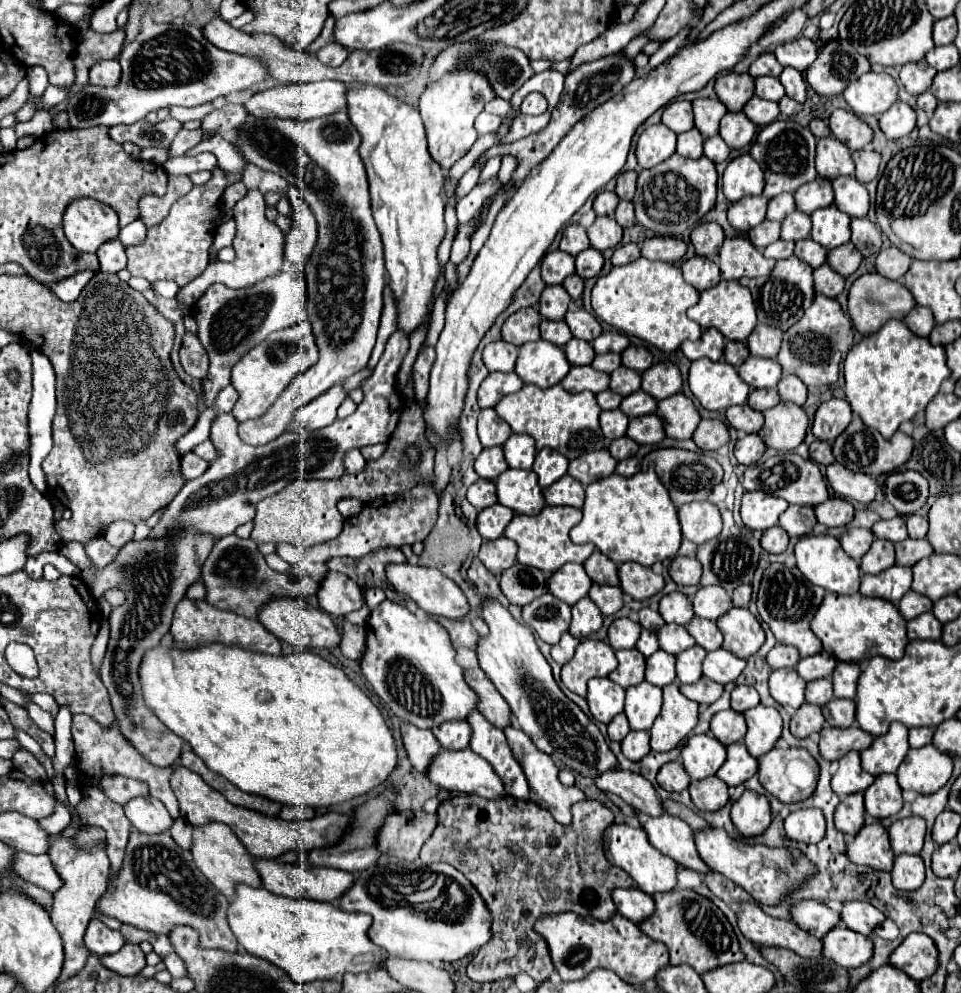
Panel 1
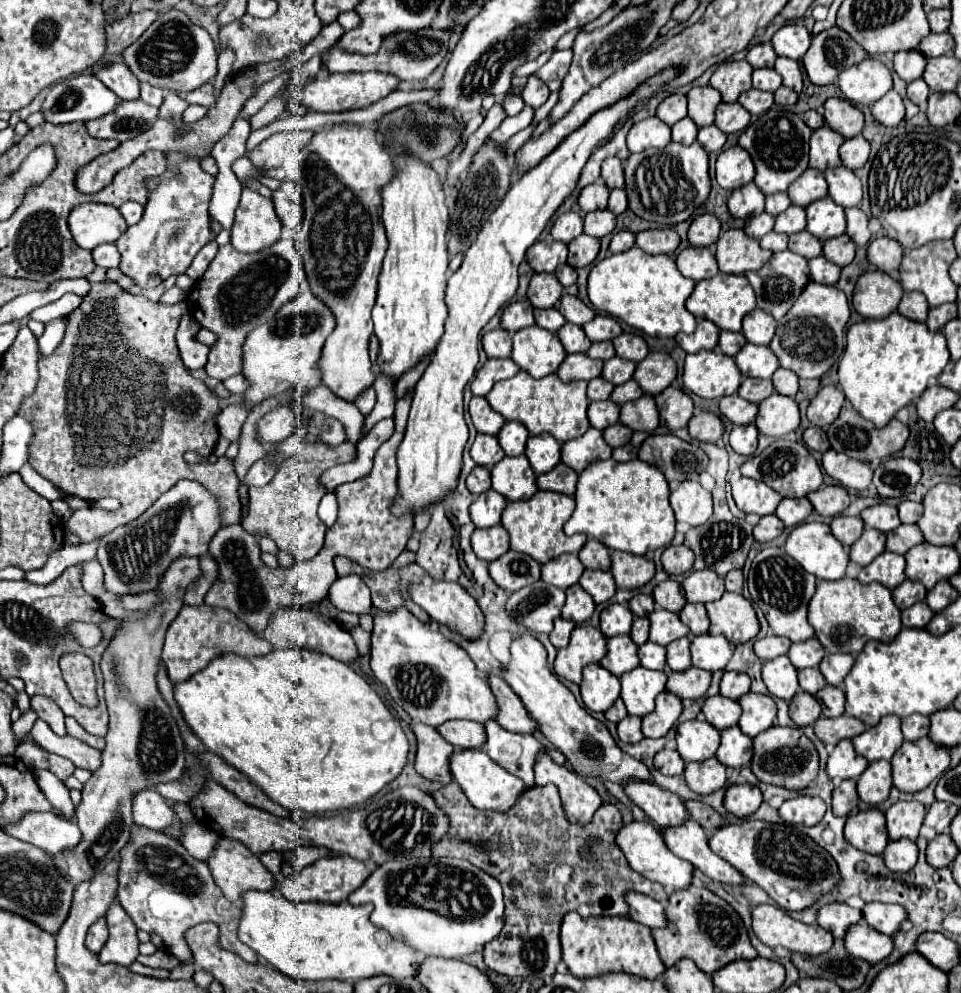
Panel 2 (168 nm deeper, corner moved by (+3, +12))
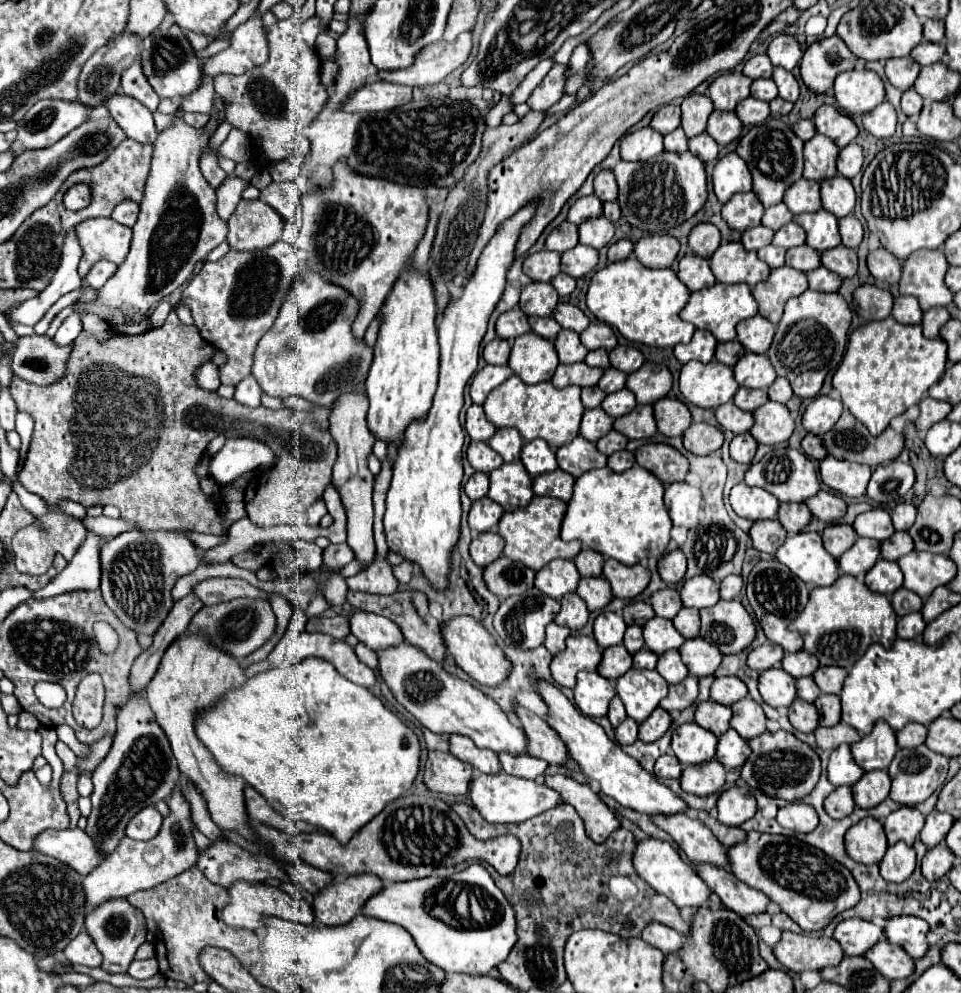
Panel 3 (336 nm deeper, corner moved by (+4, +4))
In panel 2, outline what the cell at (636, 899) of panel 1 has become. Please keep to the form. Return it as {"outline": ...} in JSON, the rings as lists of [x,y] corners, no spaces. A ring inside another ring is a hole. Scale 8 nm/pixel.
{"outline":[[[626,893],[626,901],[630,903],[630,919],[636,923],[642,923],[646,927],[666,927],[666,909],[660,901],[654,901],[646,895],[638,893]]]}

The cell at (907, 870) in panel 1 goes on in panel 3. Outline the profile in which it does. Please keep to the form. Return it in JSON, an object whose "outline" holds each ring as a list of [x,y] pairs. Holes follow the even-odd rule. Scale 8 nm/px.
{"outline":[[[895,843],[887,849],[879,863],[881,877],[891,883],[903,883],[915,871],[915,851],[905,843]]]}

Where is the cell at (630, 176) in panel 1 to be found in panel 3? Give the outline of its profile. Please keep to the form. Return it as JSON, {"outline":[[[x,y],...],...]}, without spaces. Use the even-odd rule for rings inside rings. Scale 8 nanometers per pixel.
{"outline":[[[611,169],[599,171],[595,175],[595,195],[601,201],[615,201],[617,199],[617,181]]]}

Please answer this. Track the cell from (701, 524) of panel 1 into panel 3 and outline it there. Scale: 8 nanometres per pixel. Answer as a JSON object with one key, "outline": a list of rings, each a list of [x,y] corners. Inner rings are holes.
{"outline":[[[673,483],[665,489],[665,507],[673,525],[693,529],[699,523],[701,513],[701,491],[689,483]]]}

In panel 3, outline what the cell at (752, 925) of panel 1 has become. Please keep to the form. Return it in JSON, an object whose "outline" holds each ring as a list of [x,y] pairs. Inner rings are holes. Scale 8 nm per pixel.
{"outline":[[[783,931],[779,943],[773,945],[775,959],[789,971],[823,969],[827,965],[839,965],[843,959],[841,945],[831,937],[807,937],[791,931]]]}

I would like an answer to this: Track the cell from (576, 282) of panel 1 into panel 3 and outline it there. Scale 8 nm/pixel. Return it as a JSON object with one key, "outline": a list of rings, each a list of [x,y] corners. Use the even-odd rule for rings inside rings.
{"outline":[[[559,273],[559,275],[551,281],[551,285],[557,289],[557,293],[559,293],[561,297],[567,297],[567,295],[575,289],[575,279],[569,277],[569,275],[565,275],[565,273]]]}

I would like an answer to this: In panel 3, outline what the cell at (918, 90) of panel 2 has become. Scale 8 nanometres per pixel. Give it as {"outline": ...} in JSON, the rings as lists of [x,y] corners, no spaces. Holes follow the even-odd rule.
{"outline":[[[911,87],[903,93],[901,97],[901,111],[907,115],[907,117],[917,117],[921,113],[921,107],[923,107],[923,99],[921,95],[917,95],[917,91]]]}

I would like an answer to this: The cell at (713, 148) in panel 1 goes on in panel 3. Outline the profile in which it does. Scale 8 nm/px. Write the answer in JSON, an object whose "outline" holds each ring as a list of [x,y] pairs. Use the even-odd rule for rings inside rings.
{"outline":[[[701,133],[701,135],[689,139],[689,151],[693,155],[697,155],[701,161],[707,163],[707,161],[715,161],[717,159],[719,145],[717,145],[717,141],[711,135]]]}

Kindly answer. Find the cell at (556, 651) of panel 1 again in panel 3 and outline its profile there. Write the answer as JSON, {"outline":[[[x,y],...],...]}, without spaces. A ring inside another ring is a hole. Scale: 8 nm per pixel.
{"outline":[[[549,623],[547,627],[547,639],[545,639],[545,647],[555,655],[559,651],[565,649],[565,639],[569,637],[569,629],[567,627],[561,627],[557,623]]]}

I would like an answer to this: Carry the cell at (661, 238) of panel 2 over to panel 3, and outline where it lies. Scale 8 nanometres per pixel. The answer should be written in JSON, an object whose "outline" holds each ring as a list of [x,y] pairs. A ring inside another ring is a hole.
{"outline":[[[649,235],[637,241],[635,257],[645,267],[671,267],[679,253],[679,241],[671,235]]]}

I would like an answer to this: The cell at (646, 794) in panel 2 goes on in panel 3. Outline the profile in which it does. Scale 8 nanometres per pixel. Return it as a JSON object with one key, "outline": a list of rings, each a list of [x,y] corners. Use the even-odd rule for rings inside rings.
{"outline":[[[655,815],[651,817],[651,821],[673,837],[673,841],[685,851],[689,861],[705,861],[717,867],[727,865],[725,849],[701,821],[689,819],[687,815],[673,815],[669,819]]]}

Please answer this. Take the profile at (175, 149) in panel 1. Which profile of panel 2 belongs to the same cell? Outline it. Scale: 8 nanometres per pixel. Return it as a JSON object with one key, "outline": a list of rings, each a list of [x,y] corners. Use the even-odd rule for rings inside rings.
{"outline":[[[166,93],[164,97],[164,103],[160,105],[160,117],[162,119],[172,119],[172,121],[178,121],[184,113],[184,109],[188,107],[188,101],[180,99],[176,93]]]}

